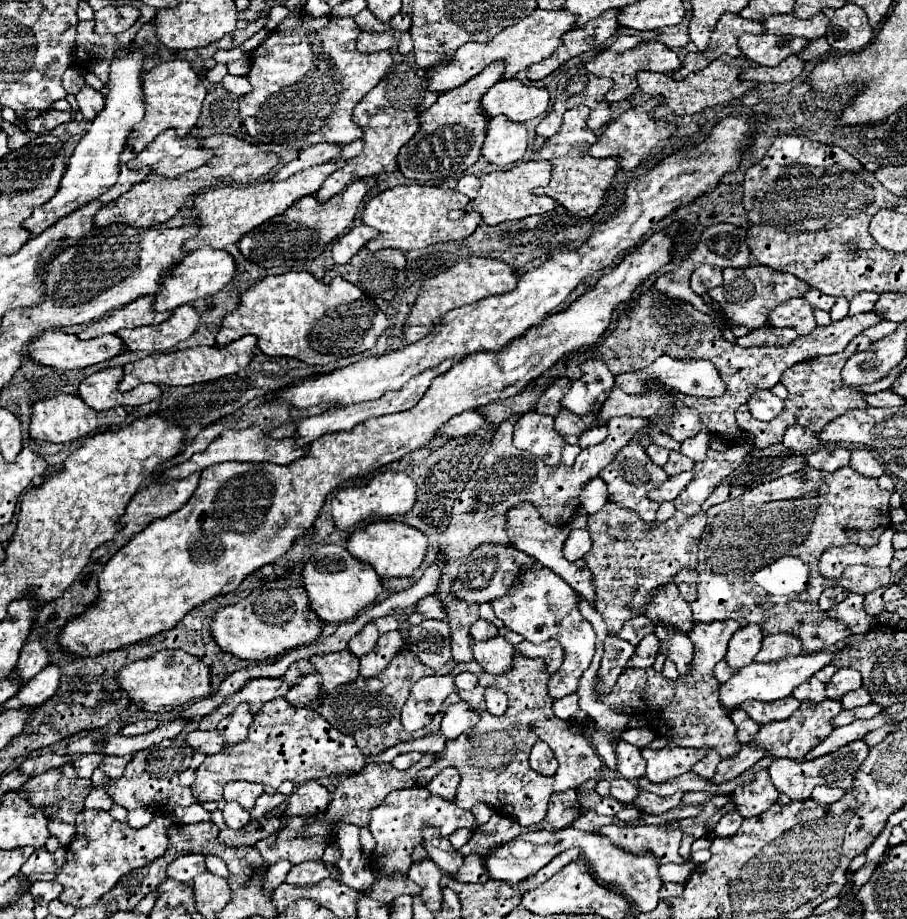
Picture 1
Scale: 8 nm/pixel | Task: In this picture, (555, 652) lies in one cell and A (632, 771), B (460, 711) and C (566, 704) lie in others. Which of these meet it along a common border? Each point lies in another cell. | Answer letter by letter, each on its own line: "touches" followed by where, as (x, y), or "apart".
A: apart
B: apart
C: apart

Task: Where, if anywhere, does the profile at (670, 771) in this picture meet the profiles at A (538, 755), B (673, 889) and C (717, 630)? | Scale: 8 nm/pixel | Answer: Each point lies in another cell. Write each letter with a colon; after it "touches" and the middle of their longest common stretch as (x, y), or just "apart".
A: apart
B: apart
C: touches (688, 746)

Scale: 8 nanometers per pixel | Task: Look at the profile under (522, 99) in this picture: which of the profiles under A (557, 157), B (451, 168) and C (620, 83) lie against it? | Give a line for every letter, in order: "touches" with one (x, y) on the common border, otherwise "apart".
A: apart
B: touches (483, 94)
C: apart

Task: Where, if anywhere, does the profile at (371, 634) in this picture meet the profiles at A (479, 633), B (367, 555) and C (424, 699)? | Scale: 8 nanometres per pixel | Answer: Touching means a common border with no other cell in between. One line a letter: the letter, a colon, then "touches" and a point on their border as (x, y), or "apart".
A: apart
B: apart
C: apart

